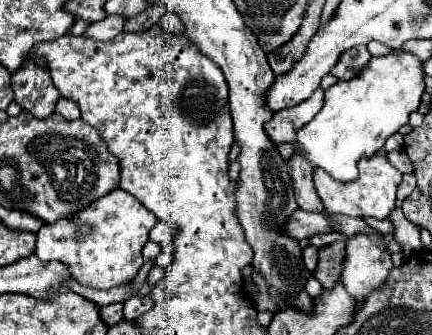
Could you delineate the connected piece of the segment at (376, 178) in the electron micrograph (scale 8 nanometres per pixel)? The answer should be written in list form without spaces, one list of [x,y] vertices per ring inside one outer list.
[[[374,154],[368,158],[358,160],[360,176],[352,182],[338,182],[330,174],[326,174],[322,168],[314,168],[314,184],[318,190],[318,196],[328,212],[346,214],[346,216],[374,216],[374,218],[388,218],[390,212],[396,206],[396,188],[402,180],[402,172],[396,170],[384,154]]]

